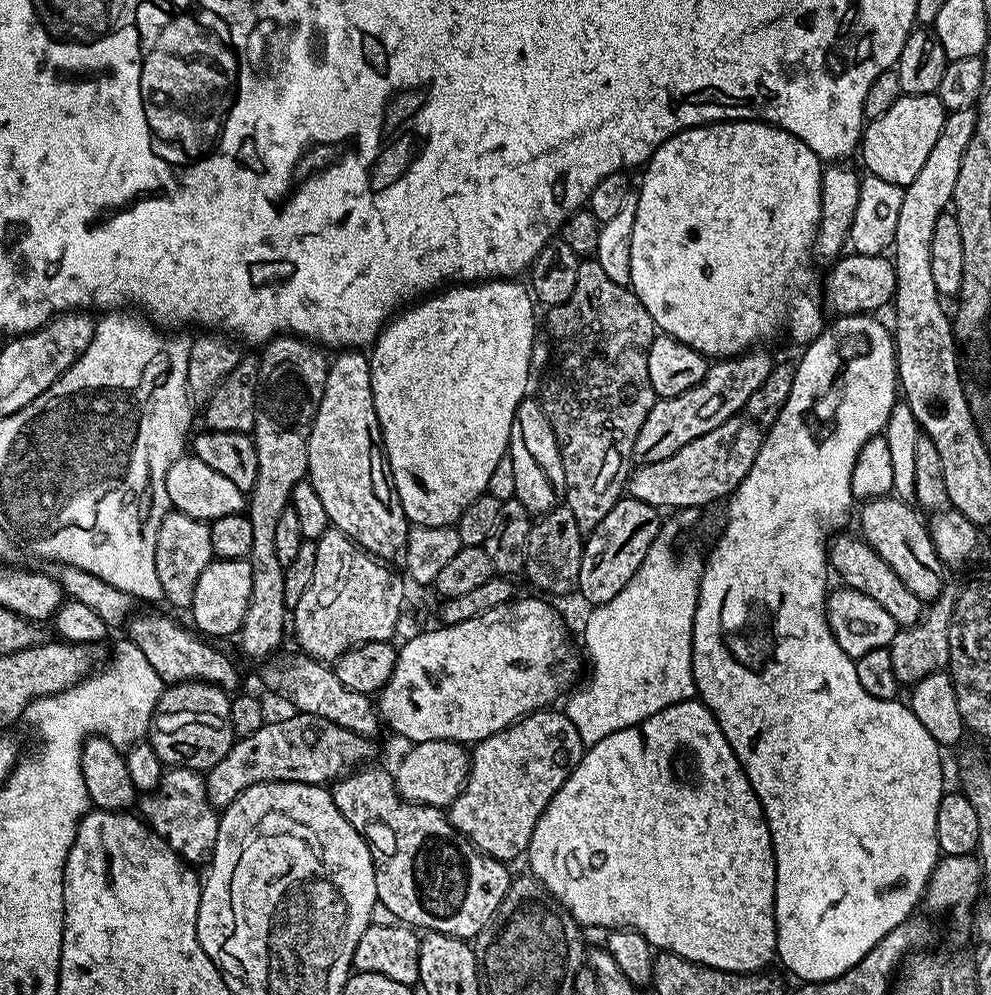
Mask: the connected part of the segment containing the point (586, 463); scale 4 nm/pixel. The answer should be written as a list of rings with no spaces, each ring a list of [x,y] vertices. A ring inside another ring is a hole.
[[[595,258],[581,259],[574,294],[570,294],[564,304],[548,308],[546,314],[548,332],[552,335],[550,344],[555,359],[557,356],[560,361],[551,365],[552,373],[545,378],[538,399],[546,418],[550,418],[550,426],[562,454],[562,470],[566,470],[563,503],[578,521],[580,533],[587,534],[596,529],[598,522],[602,522],[602,518],[606,518],[606,514],[610,514],[625,495],[634,464],[634,442],[638,438],[638,430],[642,430],[642,422],[646,422],[658,399],[646,370],[648,351],[658,329],[654,318],[650,318],[650,310],[642,306],[631,287],[610,282]]]

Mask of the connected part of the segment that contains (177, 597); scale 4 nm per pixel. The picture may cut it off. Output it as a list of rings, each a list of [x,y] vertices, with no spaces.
[[[169,510],[162,518],[162,526],[158,526],[158,542],[154,554],[154,566],[158,582],[162,582],[163,599],[169,600],[176,608],[191,609],[194,586],[198,584],[204,567],[212,563],[213,559],[208,524],[181,512]]]

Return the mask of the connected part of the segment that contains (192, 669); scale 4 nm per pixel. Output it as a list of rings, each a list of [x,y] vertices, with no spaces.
[[[138,612],[129,619],[126,625],[127,639],[134,646],[138,646],[138,650],[142,650],[146,662],[154,666],[158,678],[162,678],[165,685],[203,682],[215,684],[216,687],[225,690],[232,690],[232,687],[239,682],[240,676],[236,673],[236,668],[229,658],[210,646],[211,643],[195,631],[190,632],[160,612]]]

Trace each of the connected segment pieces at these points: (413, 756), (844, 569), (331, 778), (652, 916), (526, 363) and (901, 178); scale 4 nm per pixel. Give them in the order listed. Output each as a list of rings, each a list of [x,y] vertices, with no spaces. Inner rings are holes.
[[[427,740],[421,744],[412,744],[409,749],[401,758],[400,765],[394,768],[397,792],[412,804],[428,804],[432,808],[447,809],[468,781],[469,749],[453,740]]]
[[[856,534],[839,536],[828,544],[828,563],[831,571],[840,575],[839,583],[874,598],[874,602],[878,602],[878,606],[882,606],[882,610],[886,610],[886,614],[890,614],[890,618],[894,618],[900,628],[909,628],[918,623],[924,615],[925,601],[906,587],[906,582],[902,582],[902,578],[898,578],[898,574],[894,574],[886,562],[882,562],[879,554],[863,538]]]
[[[296,712],[285,720],[265,722],[254,734],[239,737],[232,749],[214,767],[207,769],[204,785],[213,808],[223,810],[250,786],[265,782],[331,785],[341,776],[361,767],[376,748],[371,739],[346,730],[330,718]]]
[[[699,699],[683,700],[674,706],[666,706],[666,710],[658,710],[658,714],[646,718],[641,724],[618,730],[602,738],[602,742],[591,745],[585,751],[580,765],[573,770],[570,778],[566,778],[562,790],[554,794],[542,818],[538,818],[538,826],[534,826],[526,853],[527,860],[532,867],[529,868],[531,875],[537,876],[557,902],[585,929],[633,928],[642,934],[642,938],[646,938],[646,942],[652,944],[653,949],[673,952],[696,964],[705,964],[723,972],[756,974],[767,969],[764,967],[771,960],[777,959],[776,855],[772,853],[768,821],[764,819],[760,799],[754,794],[743,766],[738,762],[730,742],[726,742],[726,734],[722,734],[714,714]]]
[[[515,279],[486,280],[474,284],[448,286],[411,306],[405,307],[395,318],[384,325],[383,332],[371,345],[368,365],[370,366],[370,386],[374,398],[374,410],[378,414],[380,433],[384,439],[384,453],[388,455],[388,468],[392,471],[392,481],[398,490],[402,510],[413,525],[446,526],[455,525],[456,519],[464,513],[466,506],[488,491],[490,474],[494,474],[498,462],[508,451],[508,439],[518,406],[525,400],[528,388],[528,372],[533,371],[532,348],[538,342],[536,336],[536,308],[534,297],[527,287]]]
[[[934,94],[902,95],[898,102],[894,102],[894,106],[890,106],[890,110],[886,110],[886,114],[882,114],[882,118],[865,123],[858,156],[864,159],[871,175],[904,189],[910,182],[914,182],[914,178],[918,178],[918,170],[922,170],[930,149],[934,142],[938,142],[945,115],[942,102]]]

